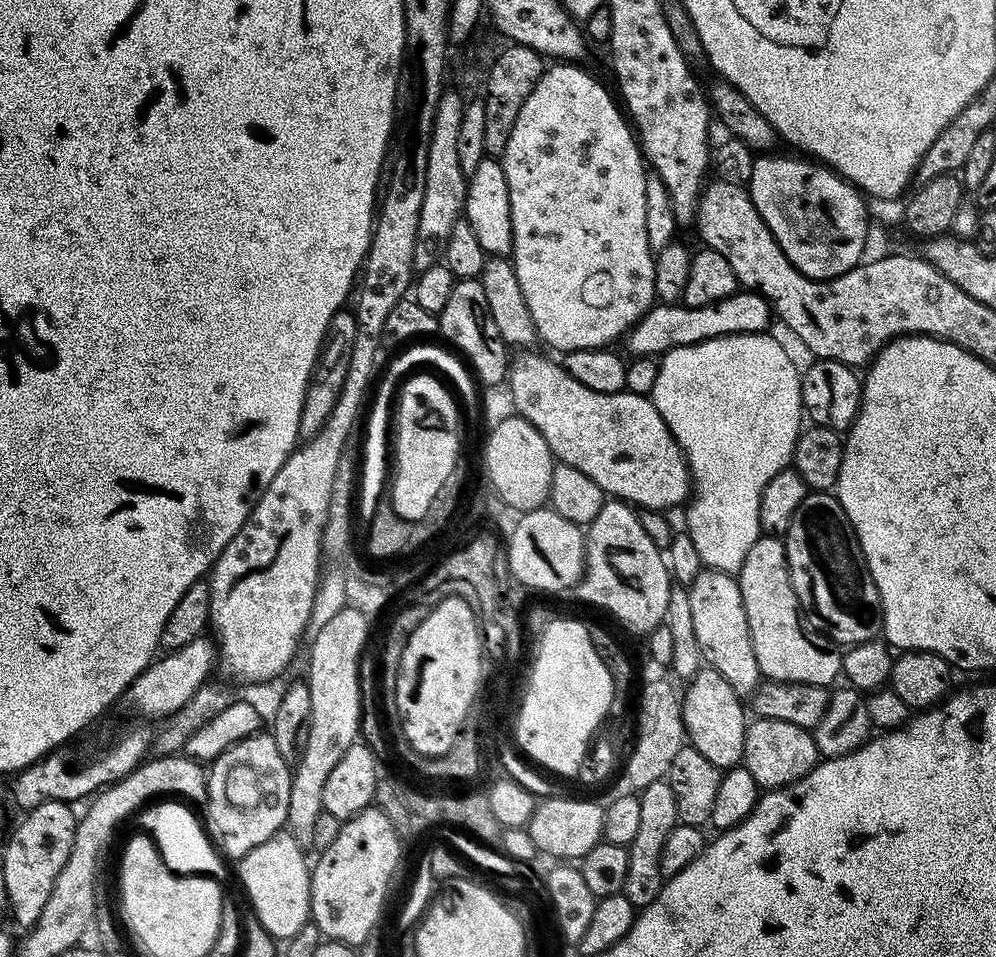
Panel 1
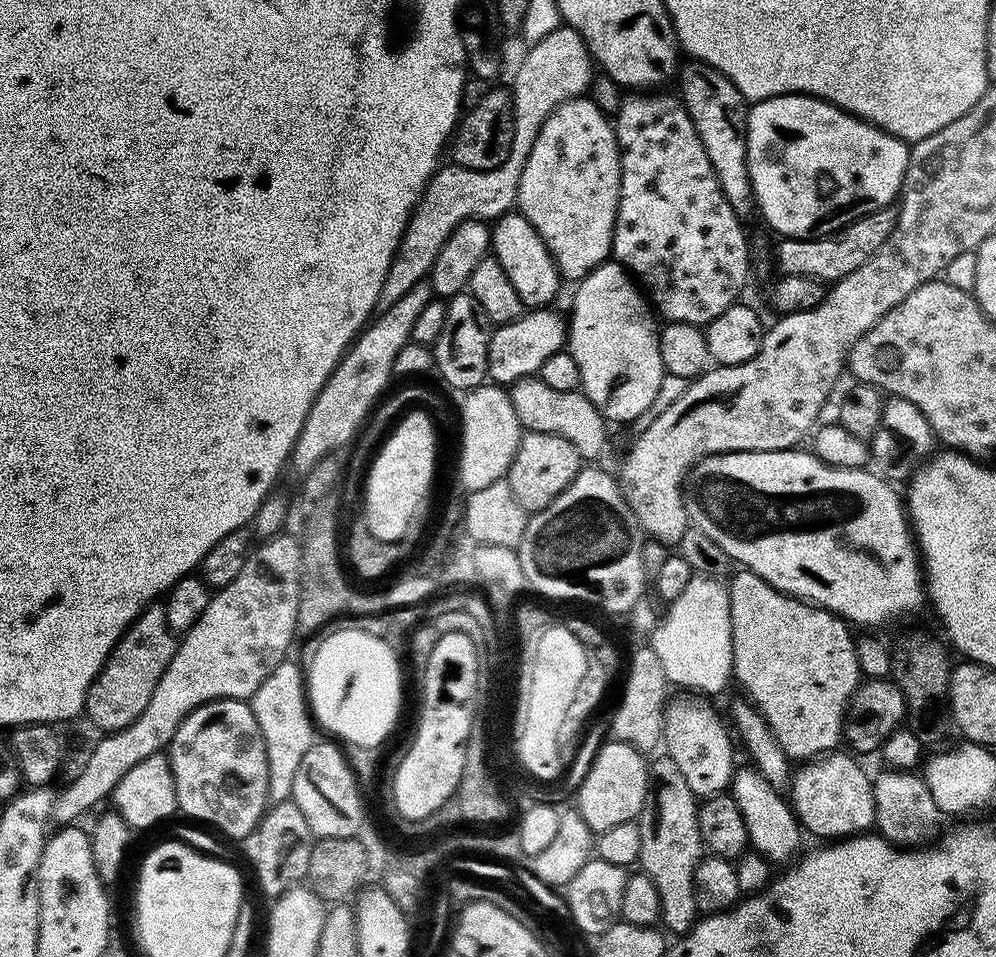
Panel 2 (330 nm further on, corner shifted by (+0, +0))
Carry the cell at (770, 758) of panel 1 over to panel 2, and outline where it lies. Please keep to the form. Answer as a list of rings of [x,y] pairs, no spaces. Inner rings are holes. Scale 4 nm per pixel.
[[[840,751],[801,763],[793,771],[790,789],[790,803],[801,829],[807,835],[809,832],[812,836],[825,836],[823,839],[828,842],[867,833],[876,822],[873,777],[870,772],[868,776],[855,755]]]

